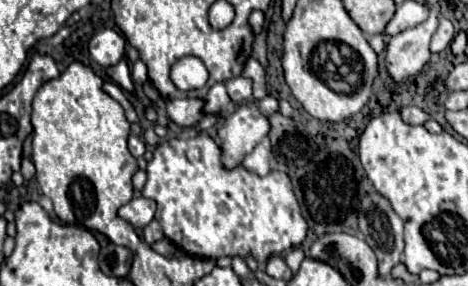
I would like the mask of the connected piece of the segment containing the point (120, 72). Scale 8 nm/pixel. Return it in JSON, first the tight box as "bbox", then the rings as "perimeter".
{"bbox":[107,59,133,93],"perimeter":[[[121,59],[115,67],[107,67],[107,75],[125,91],[133,93],[133,81],[131,81],[131,75],[129,75],[129,67],[127,67],[127,61]]]}

